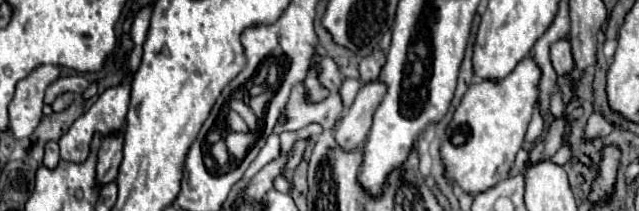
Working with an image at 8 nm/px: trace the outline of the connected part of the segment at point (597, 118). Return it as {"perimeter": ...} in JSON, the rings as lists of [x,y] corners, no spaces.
{"perimeter":[[[595,109],[593,115],[589,117],[587,127],[585,127],[585,135],[587,135],[587,139],[593,139],[593,137],[607,137],[613,129],[615,129],[615,125],[603,117],[601,109]]]}

